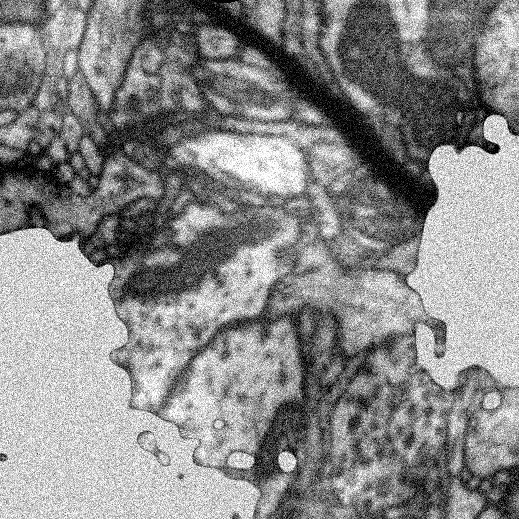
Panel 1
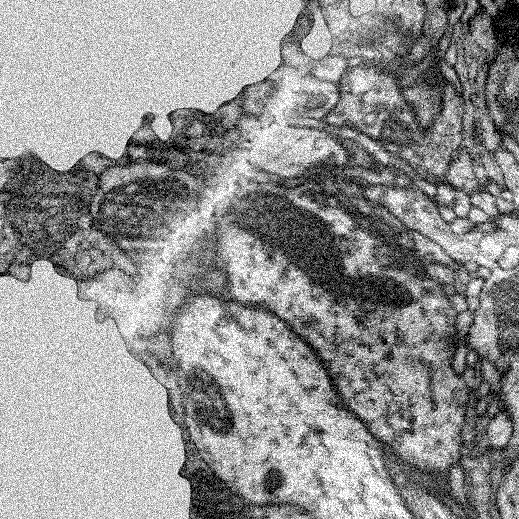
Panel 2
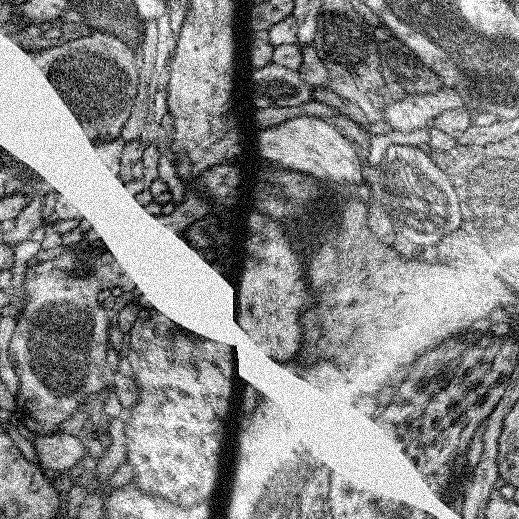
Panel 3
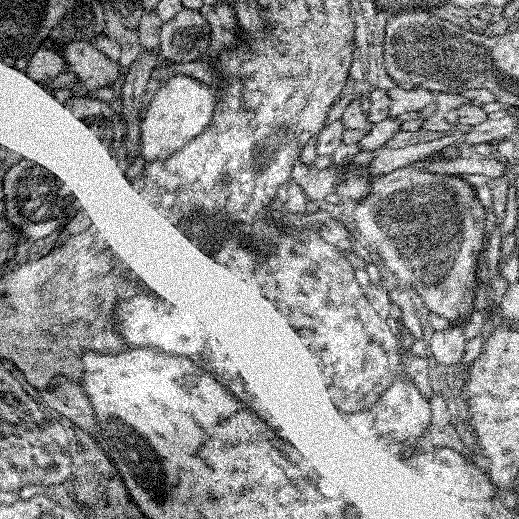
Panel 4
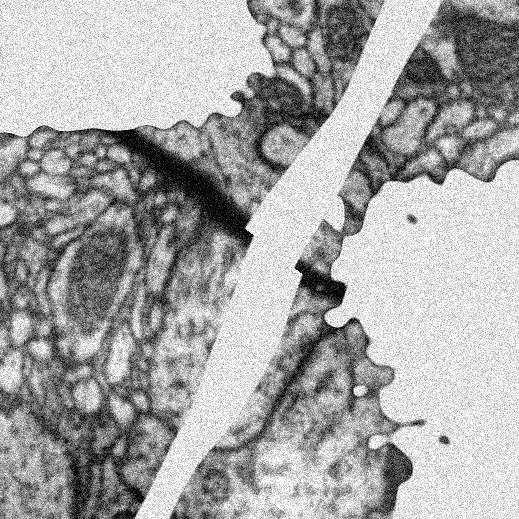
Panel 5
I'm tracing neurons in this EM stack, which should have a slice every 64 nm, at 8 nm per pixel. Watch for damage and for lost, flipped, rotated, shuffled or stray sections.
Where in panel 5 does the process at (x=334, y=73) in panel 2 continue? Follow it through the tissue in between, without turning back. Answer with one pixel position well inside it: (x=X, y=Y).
(x=276, y=51)

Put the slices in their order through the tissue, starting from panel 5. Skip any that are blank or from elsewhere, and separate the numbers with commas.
5, 4, 3, 1, 2

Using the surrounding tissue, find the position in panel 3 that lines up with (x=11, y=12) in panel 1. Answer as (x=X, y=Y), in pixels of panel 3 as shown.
(x=103, y=16)

